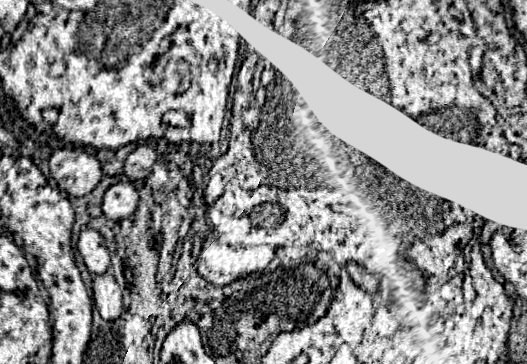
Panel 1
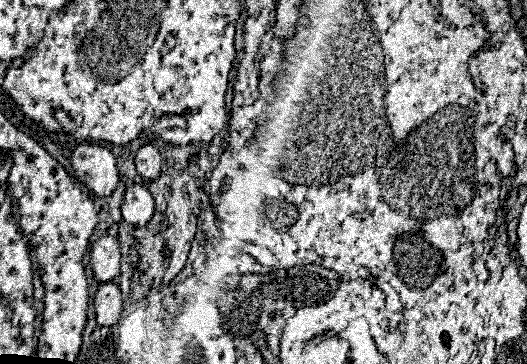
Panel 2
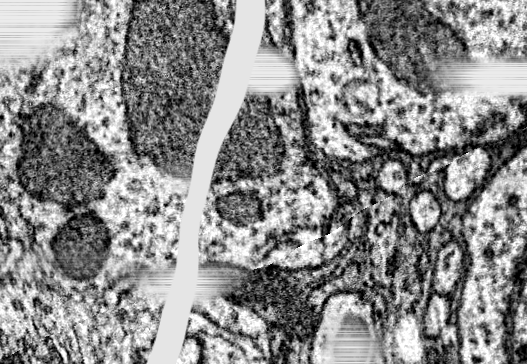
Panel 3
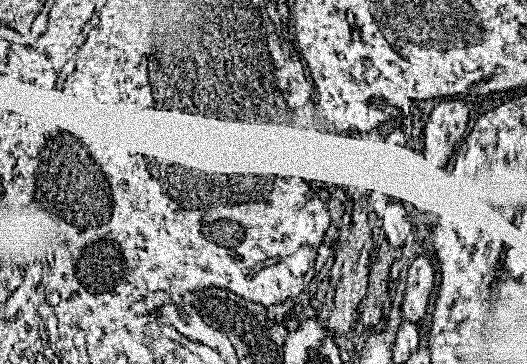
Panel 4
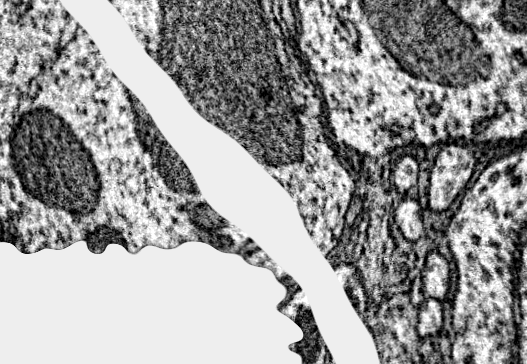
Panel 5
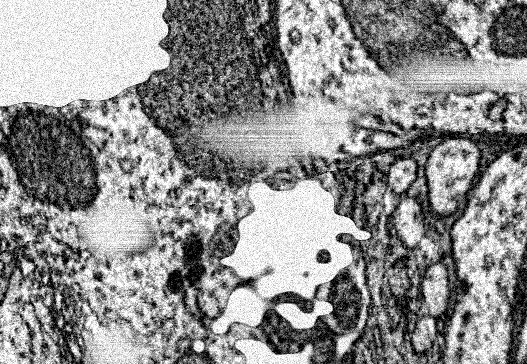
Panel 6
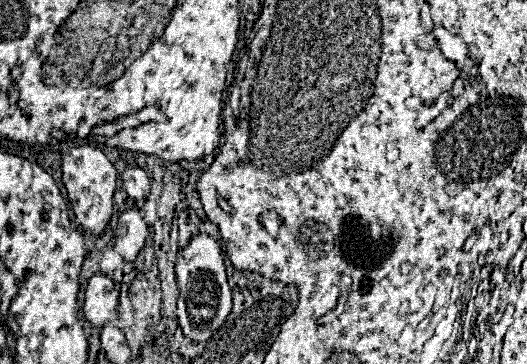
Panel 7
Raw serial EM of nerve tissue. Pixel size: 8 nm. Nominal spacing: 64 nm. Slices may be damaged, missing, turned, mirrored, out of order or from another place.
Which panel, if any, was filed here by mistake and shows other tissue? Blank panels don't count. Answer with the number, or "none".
none

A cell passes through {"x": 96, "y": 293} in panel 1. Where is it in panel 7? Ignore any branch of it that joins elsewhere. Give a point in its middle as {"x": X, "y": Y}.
{"x": 113, "y": 340}

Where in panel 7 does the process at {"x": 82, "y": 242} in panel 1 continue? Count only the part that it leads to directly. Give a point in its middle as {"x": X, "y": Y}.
{"x": 100, "y": 298}

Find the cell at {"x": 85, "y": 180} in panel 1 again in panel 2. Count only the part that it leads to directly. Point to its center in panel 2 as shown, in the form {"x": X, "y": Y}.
{"x": 95, "y": 168}

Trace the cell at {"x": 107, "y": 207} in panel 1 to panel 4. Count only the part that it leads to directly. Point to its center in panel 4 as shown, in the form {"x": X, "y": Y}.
{"x": 395, "y": 220}

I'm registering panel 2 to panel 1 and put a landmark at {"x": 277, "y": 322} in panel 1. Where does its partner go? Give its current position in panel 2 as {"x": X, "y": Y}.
{"x": 296, "y": 299}

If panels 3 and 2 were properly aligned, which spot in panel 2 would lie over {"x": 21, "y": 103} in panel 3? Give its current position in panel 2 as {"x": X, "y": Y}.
{"x": 486, "y": 103}

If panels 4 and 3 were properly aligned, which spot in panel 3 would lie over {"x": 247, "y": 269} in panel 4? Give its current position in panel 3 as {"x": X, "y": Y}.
{"x": 259, "y": 246}

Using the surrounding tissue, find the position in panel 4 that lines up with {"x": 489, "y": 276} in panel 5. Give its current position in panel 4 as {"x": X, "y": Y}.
{"x": 472, "y": 291}

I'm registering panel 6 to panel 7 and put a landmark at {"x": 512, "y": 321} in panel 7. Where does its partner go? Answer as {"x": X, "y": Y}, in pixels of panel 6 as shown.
{"x": 22, "y": 316}

